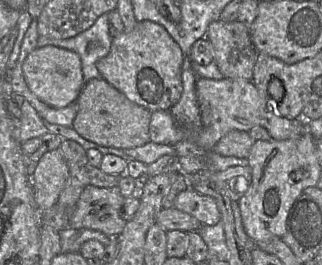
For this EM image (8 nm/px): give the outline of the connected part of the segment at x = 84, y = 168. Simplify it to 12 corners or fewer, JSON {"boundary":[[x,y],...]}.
{"boundary":[[75,141],[61,151],[69,177],[57,204],[73,209],[87,186],[118,187]]}

